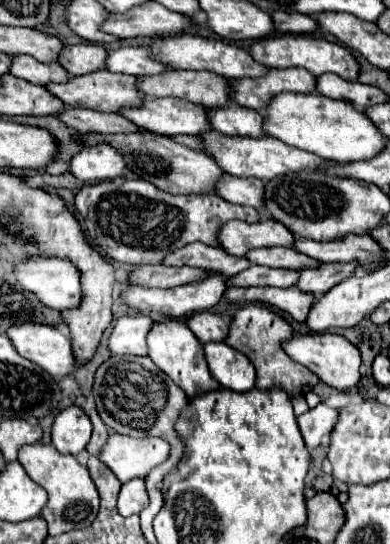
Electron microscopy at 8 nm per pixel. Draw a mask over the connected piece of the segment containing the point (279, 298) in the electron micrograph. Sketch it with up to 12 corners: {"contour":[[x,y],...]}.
{"contour":[[228,287],[230,303],[260,303],[304,321],[314,297],[298,287]]}

